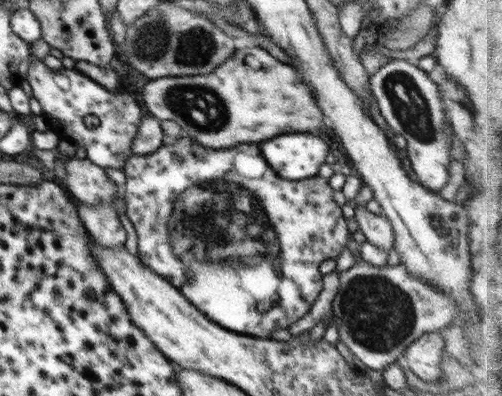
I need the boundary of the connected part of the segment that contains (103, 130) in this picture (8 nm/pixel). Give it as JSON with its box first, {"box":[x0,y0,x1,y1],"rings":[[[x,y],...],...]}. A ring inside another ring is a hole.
{"box":[26,54,144,170],"rings":[[[30,54],[30,68],[26,74],[32,87],[32,96],[42,107],[41,116],[48,124],[48,130],[59,136],[59,141],[74,143],[86,151],[86,158],[96,167],[112,167],[124,170],[124,161],[132,155],[131,147],[140,125],[140,117],[144,114],[142,104],[134,102],[134,98],[118,94],[100,84],[76,69],[60,68],[52,70],[34,54]],[[86,116],[96,116],[100,123],[94,128],[88,128],[84,123]]]}

